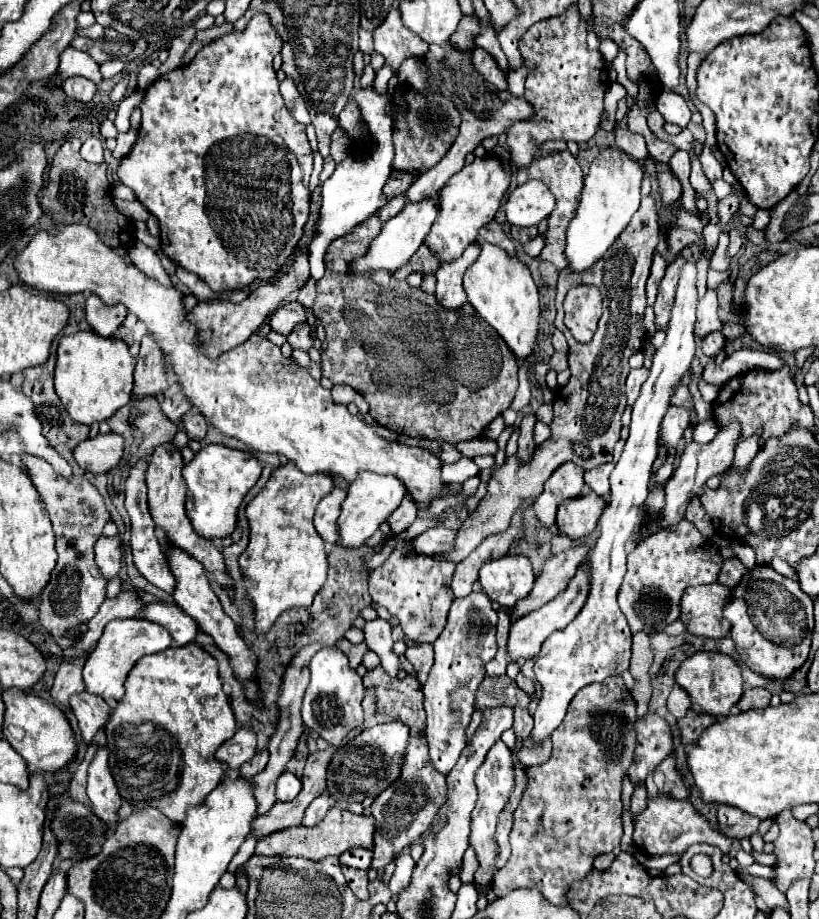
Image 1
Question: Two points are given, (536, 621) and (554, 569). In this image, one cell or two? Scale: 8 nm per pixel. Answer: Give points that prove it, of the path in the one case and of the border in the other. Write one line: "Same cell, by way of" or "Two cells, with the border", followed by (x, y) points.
Two cells, with the border (511, 623), (542, 608), (547, 602), (553, 600), (557, 594), (560, 594), (569, 585), (573, 576), (577, 573), (577, 568), (583, 562), (588, 561)

